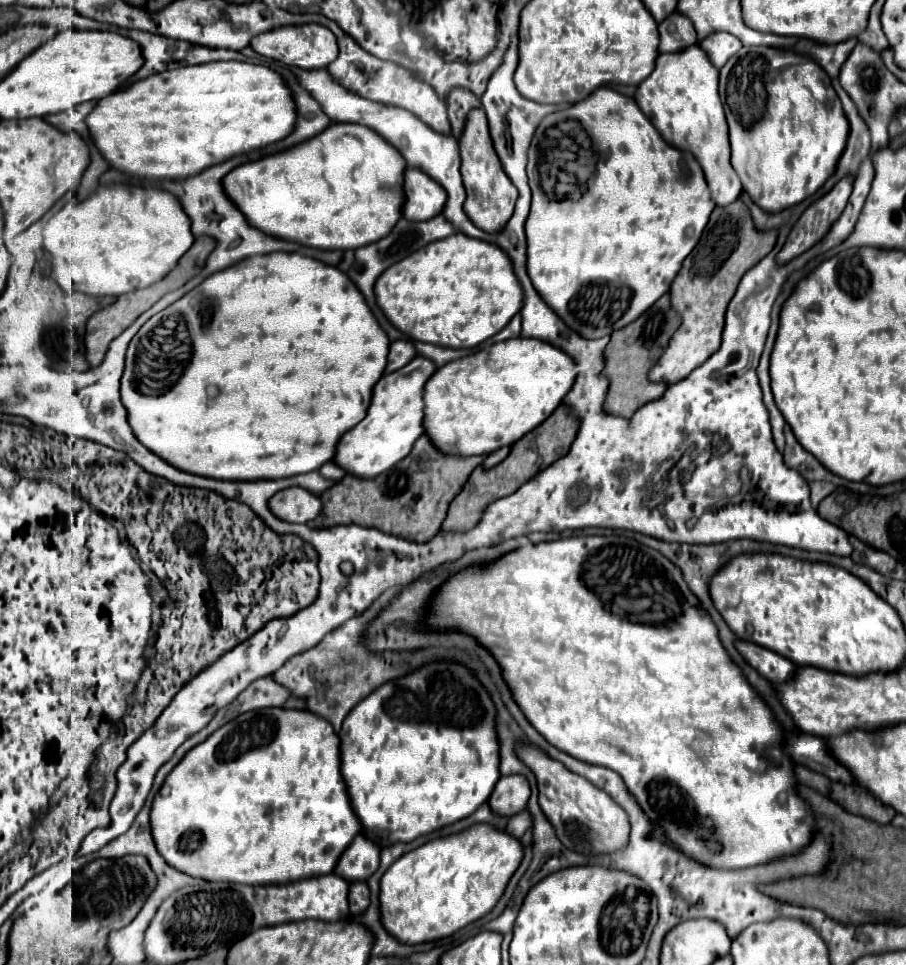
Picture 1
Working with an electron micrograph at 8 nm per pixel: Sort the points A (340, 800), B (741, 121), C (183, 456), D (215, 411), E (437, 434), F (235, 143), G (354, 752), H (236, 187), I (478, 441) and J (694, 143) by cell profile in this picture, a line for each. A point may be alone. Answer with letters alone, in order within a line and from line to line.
A
B
C D
E I
F
G
H
J

